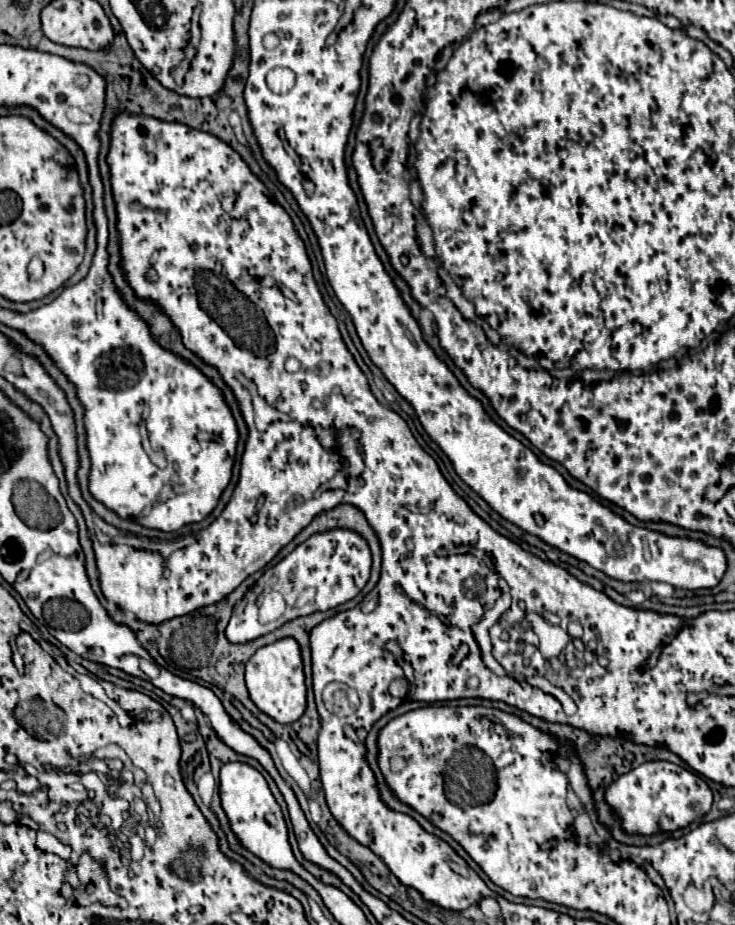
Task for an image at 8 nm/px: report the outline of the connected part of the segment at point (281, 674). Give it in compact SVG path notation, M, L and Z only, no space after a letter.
M282 638L256 650L246 664L246 686L254 704L276 722L296 722L306 710L306 678L300 646L294 638Z

